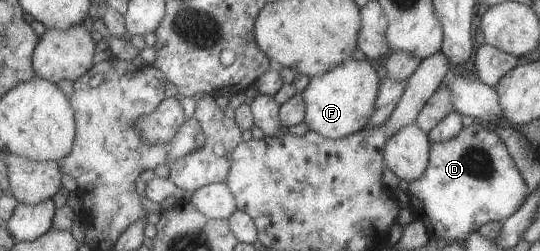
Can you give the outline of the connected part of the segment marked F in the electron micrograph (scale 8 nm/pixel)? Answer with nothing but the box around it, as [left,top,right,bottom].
[301,57,381,140]

